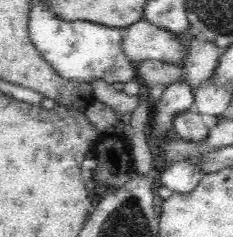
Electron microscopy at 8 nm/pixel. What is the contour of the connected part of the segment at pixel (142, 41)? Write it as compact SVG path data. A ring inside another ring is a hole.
M142 20L128 27L128 35L123 40L123 53L134 64L148 59L182 68L186 49L182 39L176 39L170 32Z

